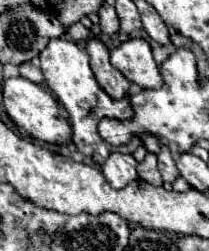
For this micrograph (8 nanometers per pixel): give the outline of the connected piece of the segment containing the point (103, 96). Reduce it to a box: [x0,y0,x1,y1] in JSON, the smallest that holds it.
[39,39,133,159]

